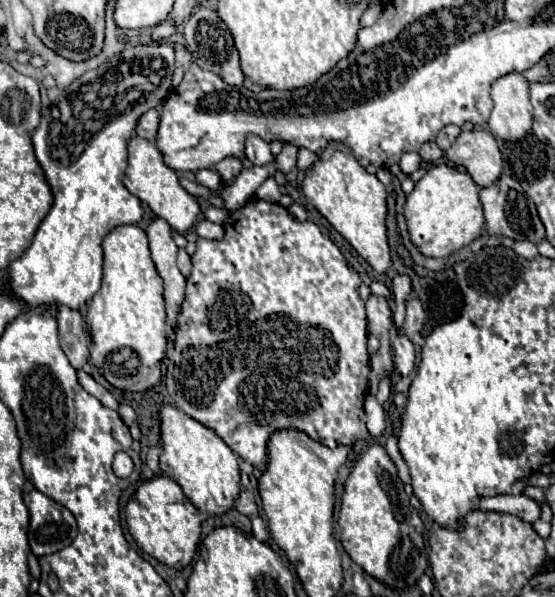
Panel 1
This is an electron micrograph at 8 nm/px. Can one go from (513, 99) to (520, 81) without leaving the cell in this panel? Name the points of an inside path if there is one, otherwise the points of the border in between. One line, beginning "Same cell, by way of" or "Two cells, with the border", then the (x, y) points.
Same cell, by way of (515, 99)

